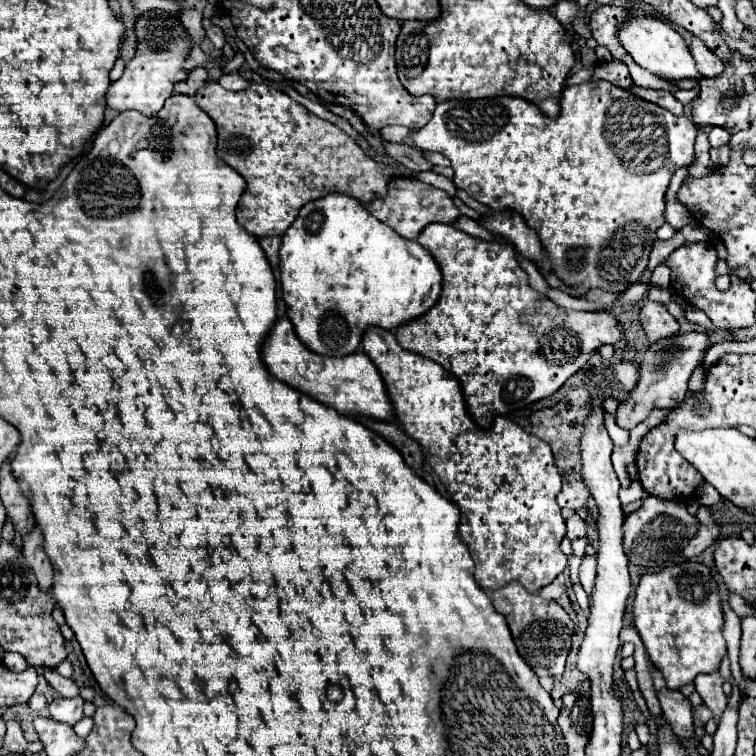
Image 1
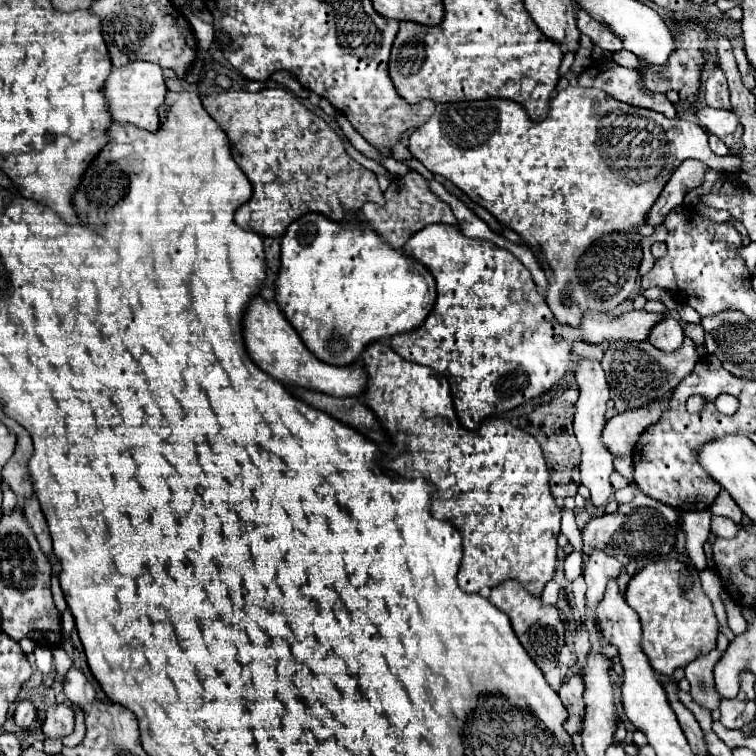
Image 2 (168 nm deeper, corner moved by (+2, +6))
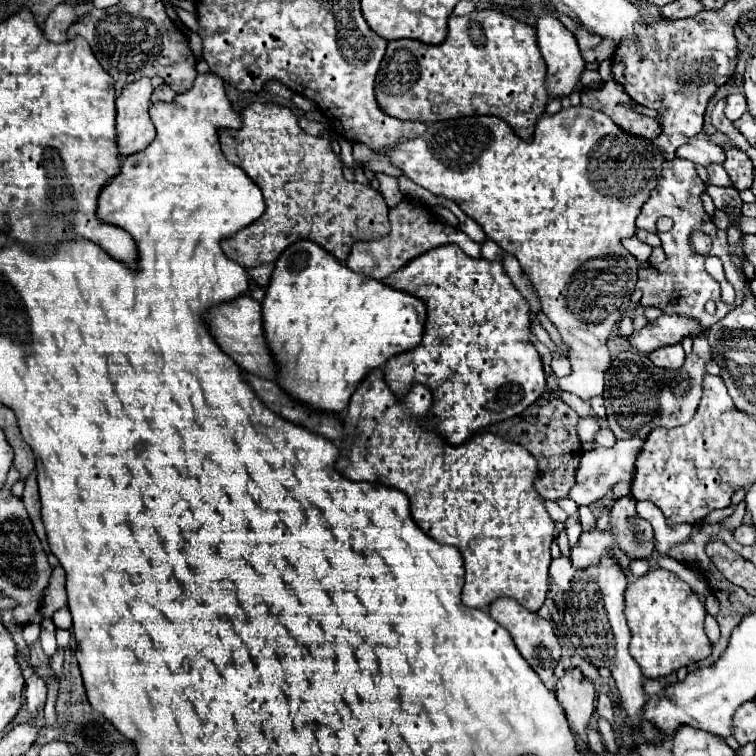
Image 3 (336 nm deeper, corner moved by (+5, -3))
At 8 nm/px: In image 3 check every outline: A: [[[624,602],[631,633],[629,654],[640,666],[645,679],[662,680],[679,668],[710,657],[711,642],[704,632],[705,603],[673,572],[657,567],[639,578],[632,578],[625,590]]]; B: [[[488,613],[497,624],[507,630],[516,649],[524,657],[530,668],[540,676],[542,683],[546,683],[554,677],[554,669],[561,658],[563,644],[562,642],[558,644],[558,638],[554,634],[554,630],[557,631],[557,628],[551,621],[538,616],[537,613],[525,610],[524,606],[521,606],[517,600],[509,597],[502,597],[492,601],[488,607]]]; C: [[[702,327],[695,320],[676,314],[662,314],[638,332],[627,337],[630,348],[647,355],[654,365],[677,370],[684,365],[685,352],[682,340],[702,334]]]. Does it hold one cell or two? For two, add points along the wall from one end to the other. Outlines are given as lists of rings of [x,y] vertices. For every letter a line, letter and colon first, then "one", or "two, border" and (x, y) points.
A: one
B: one
C: two, border (680, 343), (656, 347), (647, 355)

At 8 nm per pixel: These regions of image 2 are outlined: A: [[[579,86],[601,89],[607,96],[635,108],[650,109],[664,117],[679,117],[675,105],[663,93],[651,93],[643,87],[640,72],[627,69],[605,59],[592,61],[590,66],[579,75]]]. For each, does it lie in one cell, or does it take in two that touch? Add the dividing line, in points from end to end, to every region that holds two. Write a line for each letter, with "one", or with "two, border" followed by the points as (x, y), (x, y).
A: one

